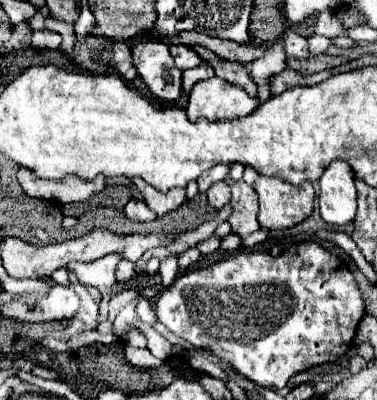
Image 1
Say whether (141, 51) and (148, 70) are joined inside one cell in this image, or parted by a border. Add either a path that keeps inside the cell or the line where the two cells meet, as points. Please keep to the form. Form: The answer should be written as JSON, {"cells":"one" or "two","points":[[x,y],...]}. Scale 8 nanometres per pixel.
{"cells":"one","points":[[148,61]]}

